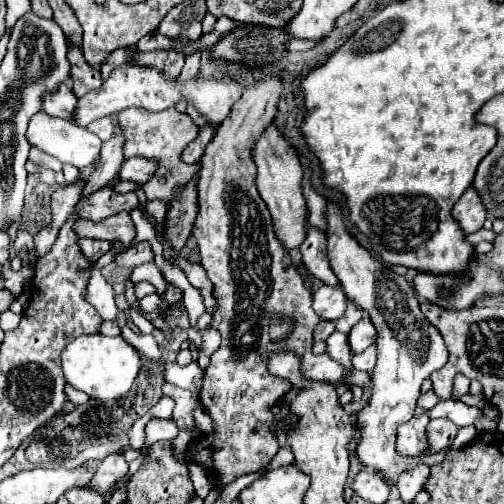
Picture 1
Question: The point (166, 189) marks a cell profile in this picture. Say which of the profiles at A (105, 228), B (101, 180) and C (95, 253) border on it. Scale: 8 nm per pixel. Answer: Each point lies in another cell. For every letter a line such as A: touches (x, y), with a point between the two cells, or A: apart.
A: apart
B: touches (124, 142)
C: apart

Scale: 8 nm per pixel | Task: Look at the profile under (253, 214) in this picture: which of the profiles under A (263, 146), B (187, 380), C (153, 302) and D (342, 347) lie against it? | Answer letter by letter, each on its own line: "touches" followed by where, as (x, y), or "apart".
A: touches (260, 194)
B: touches (201, 383)
C: apart
D: touches (337, 362)

